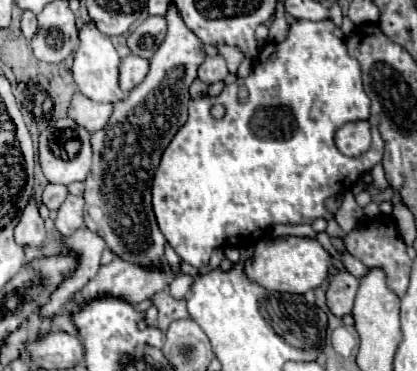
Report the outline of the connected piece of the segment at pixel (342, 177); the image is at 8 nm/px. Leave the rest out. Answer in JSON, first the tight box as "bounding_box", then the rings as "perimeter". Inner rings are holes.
{"bounding_box":[153,20,383,268],"perimeter":[[[295,20],[289,28],[289,34],[283,42],[279,44],[265,44],[261,56],[255,60],[253,70],[247,78],[237,78],[233,84],[227,84],[223,88],[223,92],[217,98],[197,98],[189,102],[189,118],[185,122],[185,126],[173,136],[171,144],[165,148],[163,156],[161,156],[161,164],[157,168],[155,180],[153,180],[153,212],[157,216],[159,228],[163,232],[163,236],[167,238],[167,242],[173,246],[173,250],[179,254],[179,258],[195,268],[203,268],[209,264],[209,256],[215,248],[251,248],[259,242],[259,236],[265,234],[265,230],[269,230],[273,224],[311,224],[315,218],[331,218],[331,214],[325,208],[325,198],[333,196],[333,194],[343,194],[347,190],[353,188],[353,184],[365,174],[369,172],[375,164],[381,162],[383,156],[383,140],[377,128],[371,128],[371,148],[367,152],[363,152],[361,156],[349,158],[345,154],[341,154],[335,146],[335,132],[349,124],[349,122],[359,122],[359,120],[369,120],[369,98],[363,92],[363,84],[361,84],[361,68],[357,64],[355,58],[351,58],[347,54],[347,46],[343,38],[337,38],[333,34],[335,24],[331,20],[319,20],[319,22],[311,22],[311,20]],[[245,86],[249,92],[247,102],[239,102],[237,100],[237,90]],[[215,104],[225,106],[225,116],[221,120],[215,120],[211,116],[211,108]]]}

